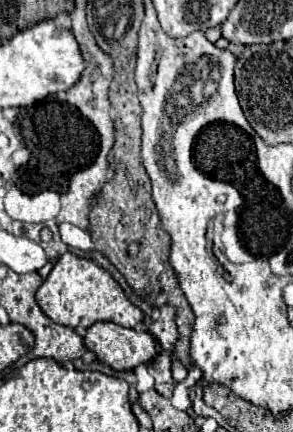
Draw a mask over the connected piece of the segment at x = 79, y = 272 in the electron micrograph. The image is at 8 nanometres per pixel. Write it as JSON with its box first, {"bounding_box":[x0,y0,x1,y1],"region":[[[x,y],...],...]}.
{"bounding_box":[36,252,144,328],"region":[[[72,252],[60,256],[60,260],[54,264],[52,272],[36,292],[36,302],[50,320],[70,328],[90,328],[100,320],[134,328],[144,320],[144,312],[128,300],[128,296],[110,272],[106,272],[88,258],[78,258]]]}

